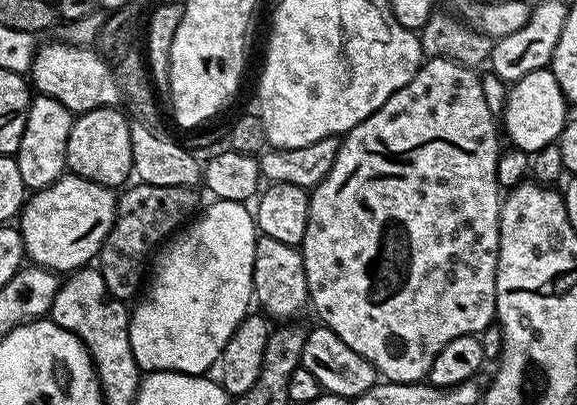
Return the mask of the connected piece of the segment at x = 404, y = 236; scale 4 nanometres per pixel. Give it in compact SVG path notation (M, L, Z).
M436 58L435 60L427 59L414 75L414 78L408 81L403 88L396 90L396 94L392 94L392 98L388 98L388 102L384 102L384 106L380 106L380 110L376 110L371 116L364 118L364 122L360 122L351 132L347 132L341 137L335 165L332 166L331 172L319 184L314 185L310 192L308 230L304 230L304 238L300 245L300 251L304 258L304 274L308 278L308 290L310 291L309 303L312 305L312 308L314 304L315 314L322 319L319 321L325 327L331 328L344 342L348 342L348 346L352 346L352 350L356 350L356 354L360 354L360 358L364 358L372 365L375 373L383 381L400 382L401 384L417 384L425 381L432 362L436 358L436 354L440 354L440 350L444 350L444 346L448 346L448 342L452 342L452 338L481 334L486 327L495 323L496 313L494 307L496 306L496 274L498 273L498 217L502 215L502 200L500 199L500 189L496 182L496 162L498 161L500 151L500 145L498 145L498 132L500 136L500 128L499 125L498 128L494 125L494 120L496 120L496 113L488 110L488 102L484 102L482 81L475 69L465 68L462 64L457 64L444 58Z

